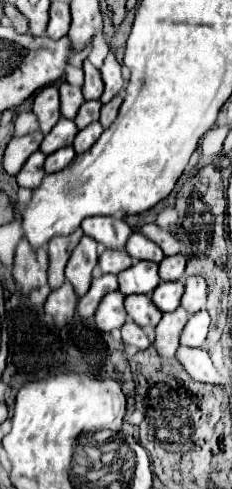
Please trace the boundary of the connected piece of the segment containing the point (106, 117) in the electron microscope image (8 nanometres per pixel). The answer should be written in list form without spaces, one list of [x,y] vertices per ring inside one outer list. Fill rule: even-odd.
[[[115,95],[107,105],[103,105],[103,109],[101,109],[101,119],[99,119],[99,123],[103,125],[103,129],[107,129],[107,127],[115,121],[121,103],[123,103],[123,97],[121,97],[121,95]]]

